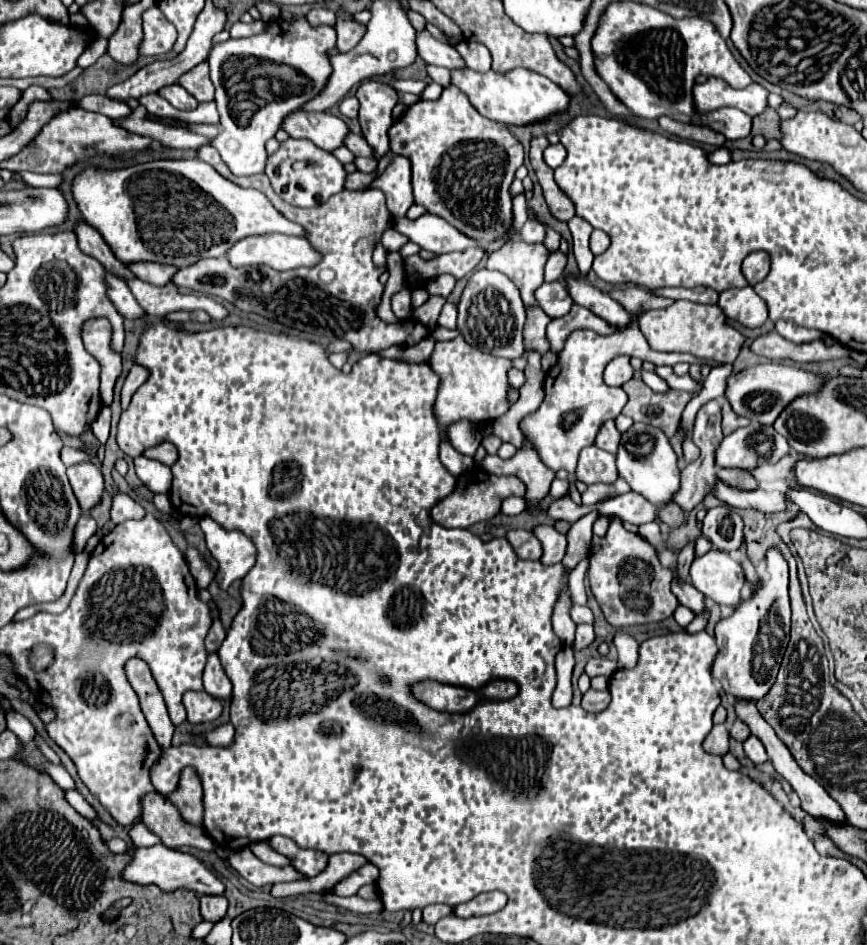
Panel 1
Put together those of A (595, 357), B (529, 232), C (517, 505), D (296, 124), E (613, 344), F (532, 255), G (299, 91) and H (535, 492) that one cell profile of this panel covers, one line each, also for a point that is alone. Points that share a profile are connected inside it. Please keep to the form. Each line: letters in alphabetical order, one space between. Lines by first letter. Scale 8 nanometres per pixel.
A E
B
C
D
F
G
H

